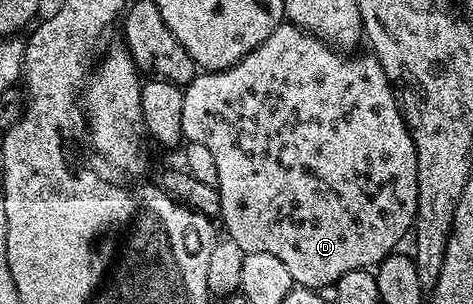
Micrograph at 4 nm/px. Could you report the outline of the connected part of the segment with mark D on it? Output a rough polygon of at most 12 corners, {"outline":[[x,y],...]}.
{"outline":[[285,21],[184,88],[219,219],[299,287],[415,227],[371,53]]}

